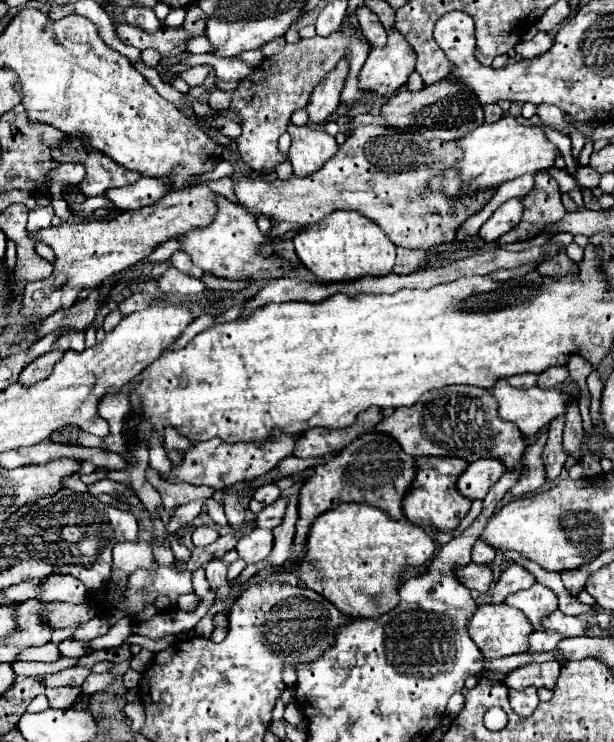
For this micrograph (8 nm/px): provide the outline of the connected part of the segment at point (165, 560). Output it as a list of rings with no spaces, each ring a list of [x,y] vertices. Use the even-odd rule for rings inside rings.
[[[152,542],[152,550],[156,561],[161,565],[172,565],[175,562],[174,554],[170,548],[158,546]]]

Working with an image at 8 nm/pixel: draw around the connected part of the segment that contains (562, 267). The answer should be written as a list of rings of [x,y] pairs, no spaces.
[[[561,245],[561,251],[551,259],[537,267],[541,275],[549,275],[551,279],[563,279],[565,275],[577,275],[577,265],[565,255],[565,249]]]

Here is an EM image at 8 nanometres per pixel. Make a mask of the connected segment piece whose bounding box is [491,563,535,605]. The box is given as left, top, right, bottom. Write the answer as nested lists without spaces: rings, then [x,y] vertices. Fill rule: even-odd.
[[[513,563],[509,569],[505,569],[499,577],[497,583],[493,583],[493,595],[491,595],[491,605],[499,605],[505,601],[507,595],[517,593],[519,589],[529,589],[535,583],[535,577],[523,569],[521,565]]]

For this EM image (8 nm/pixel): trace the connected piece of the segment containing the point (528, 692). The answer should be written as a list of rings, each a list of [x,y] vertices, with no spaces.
[[[527,687],[521,691],[509,689],[509,701],[515,713],[519,715],[531,715],[535,711],[535,707],[539,705],[539,697],[537,697],[537,689],[535,687]]]

